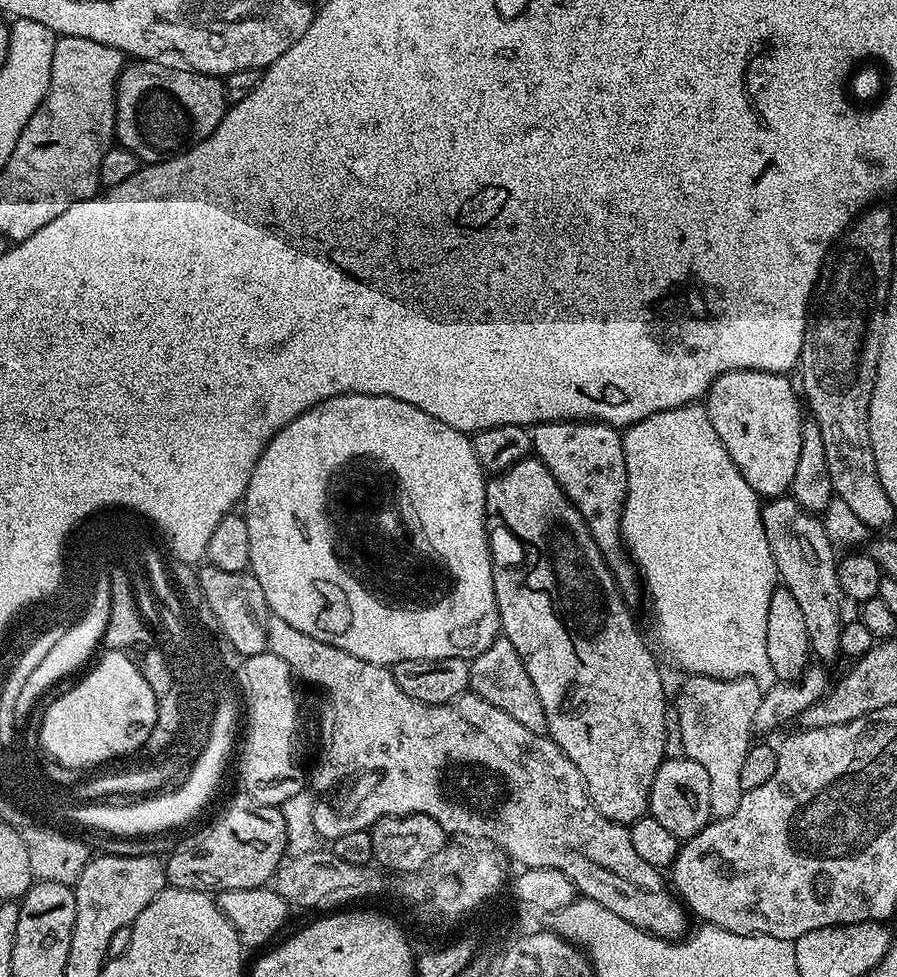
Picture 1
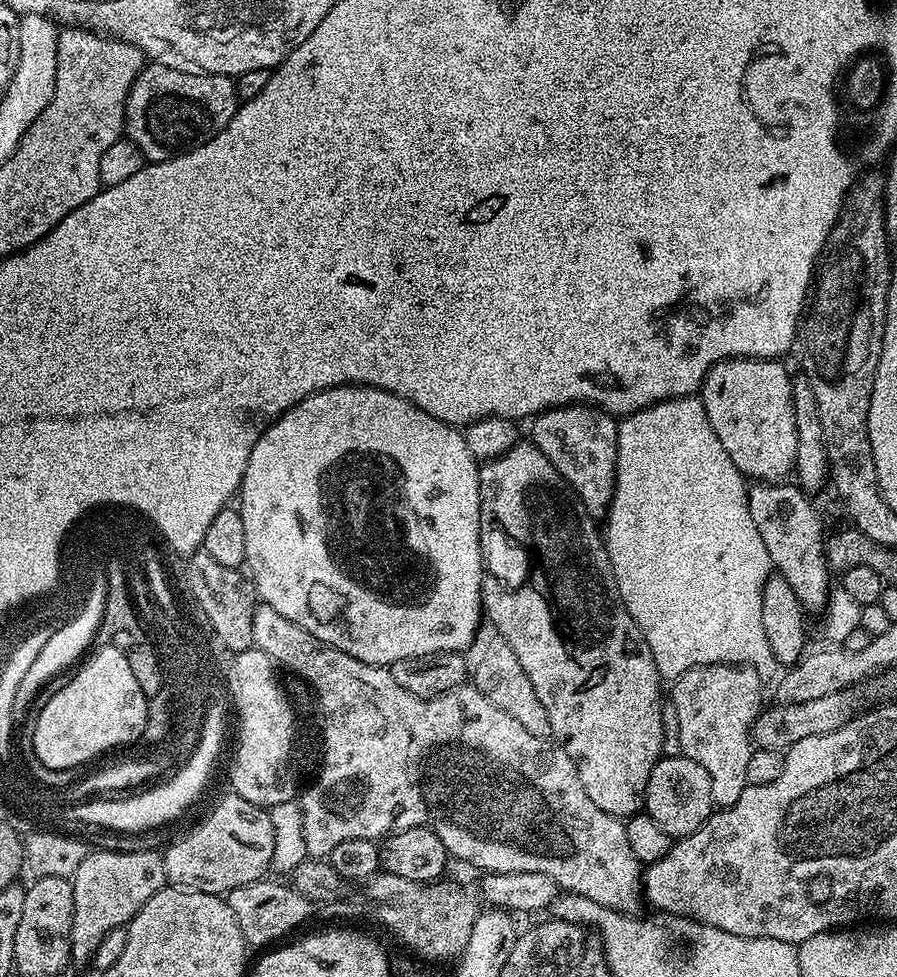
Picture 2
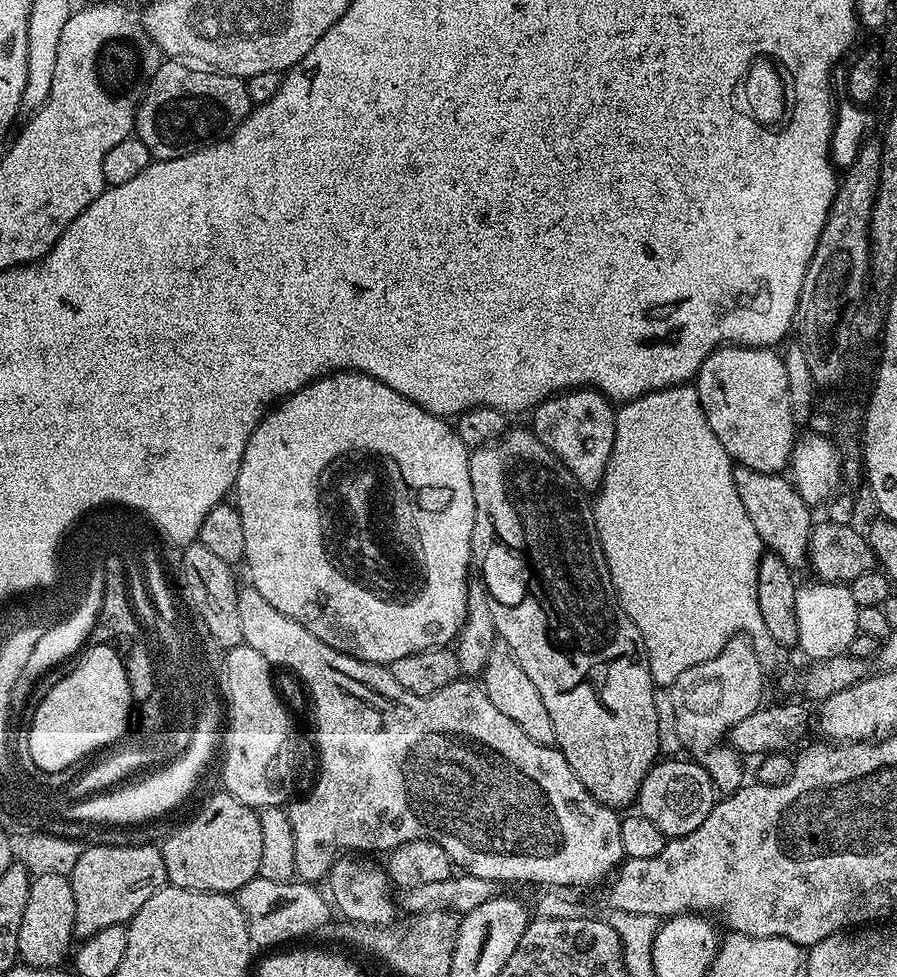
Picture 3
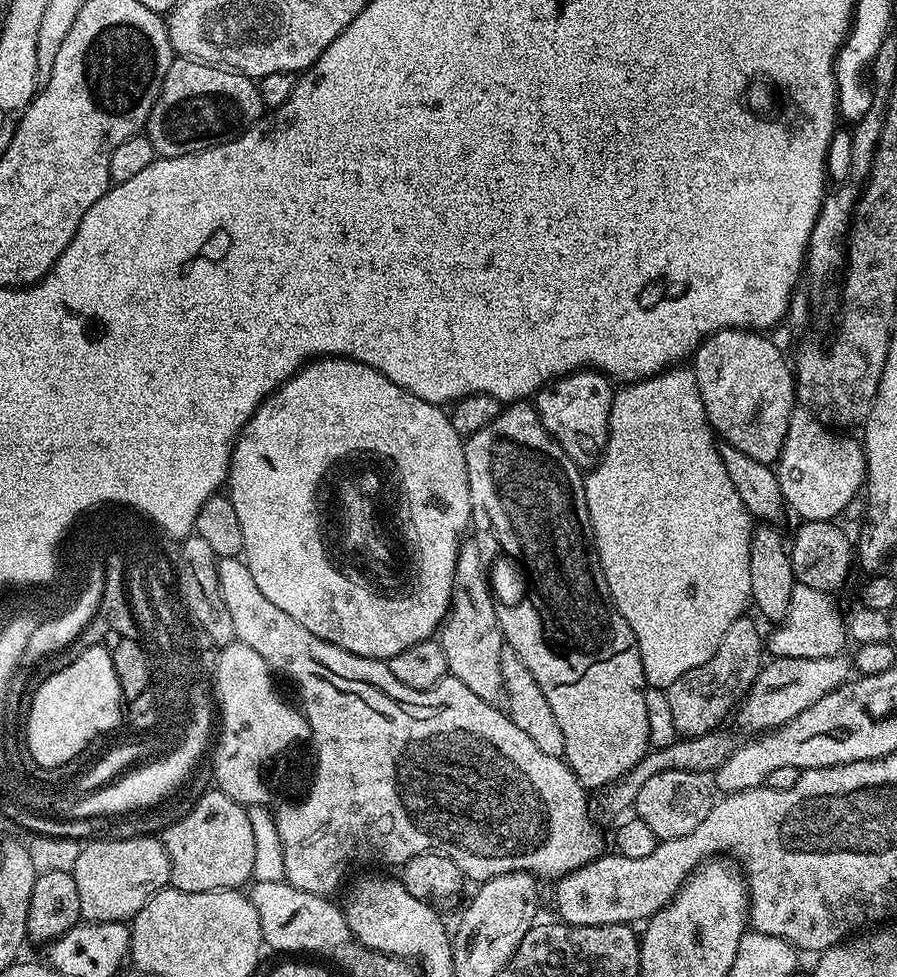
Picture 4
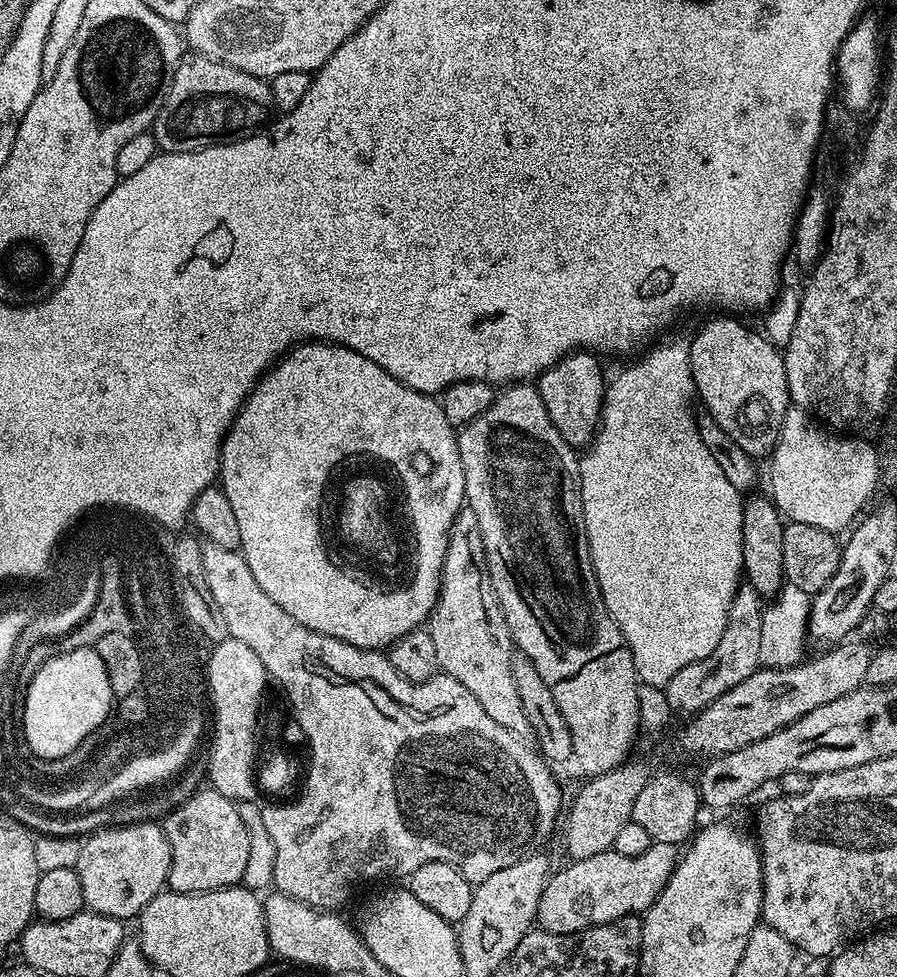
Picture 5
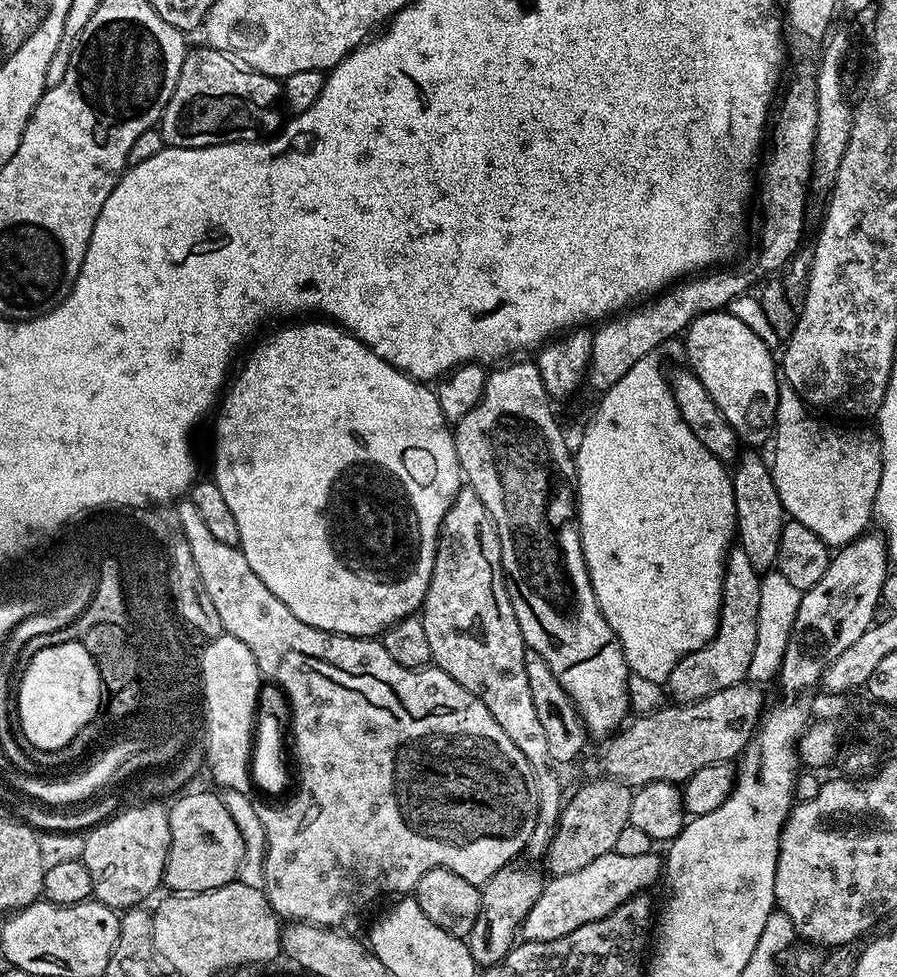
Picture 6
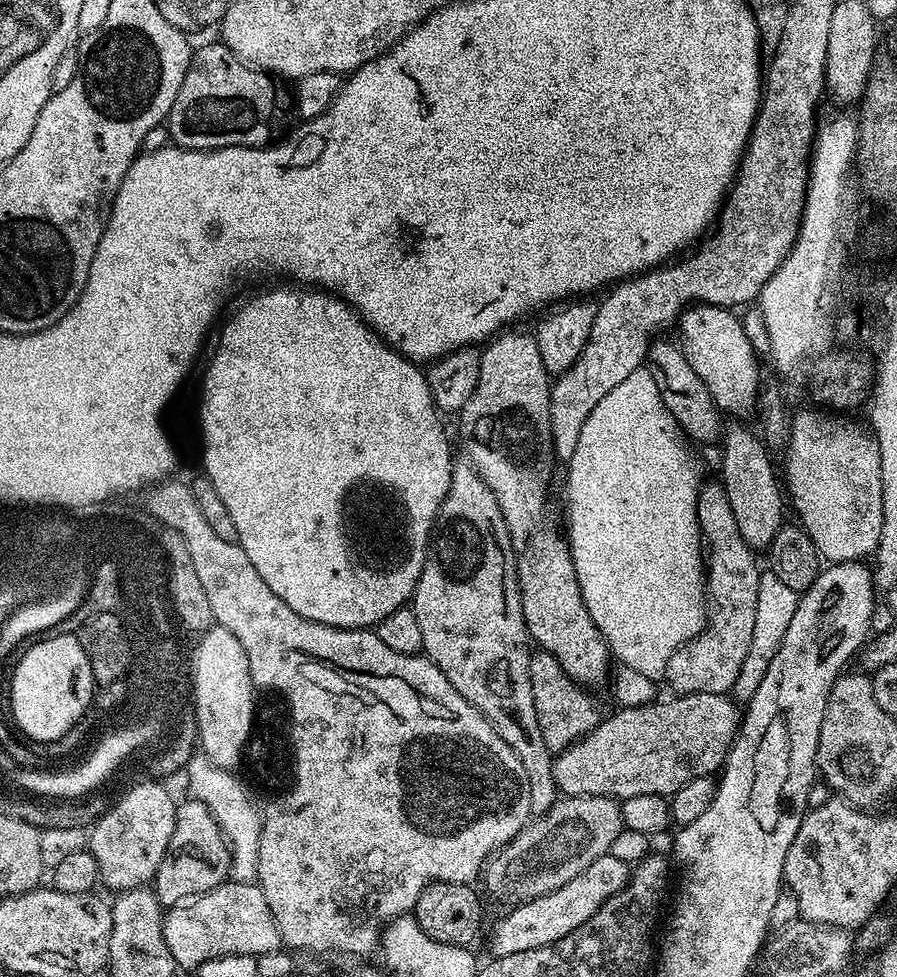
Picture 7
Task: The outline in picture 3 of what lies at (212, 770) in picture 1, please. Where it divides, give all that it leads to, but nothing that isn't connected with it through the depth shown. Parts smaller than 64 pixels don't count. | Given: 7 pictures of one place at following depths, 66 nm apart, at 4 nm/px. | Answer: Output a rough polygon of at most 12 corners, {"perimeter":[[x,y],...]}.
{"perimeter":[[208,696],[198,739],[178,764],[137,784],[124,782],[69,818],[105,824],[158,820],[192,792],[222,720]]}

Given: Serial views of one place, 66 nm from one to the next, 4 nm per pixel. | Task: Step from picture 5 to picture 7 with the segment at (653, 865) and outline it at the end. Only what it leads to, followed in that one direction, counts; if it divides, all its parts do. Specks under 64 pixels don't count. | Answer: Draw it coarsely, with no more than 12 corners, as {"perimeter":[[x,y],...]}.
{"perimeter":[[606,855],[578,878],[517,903],[492,928],[493,957],[566,938],[623,890]]}

